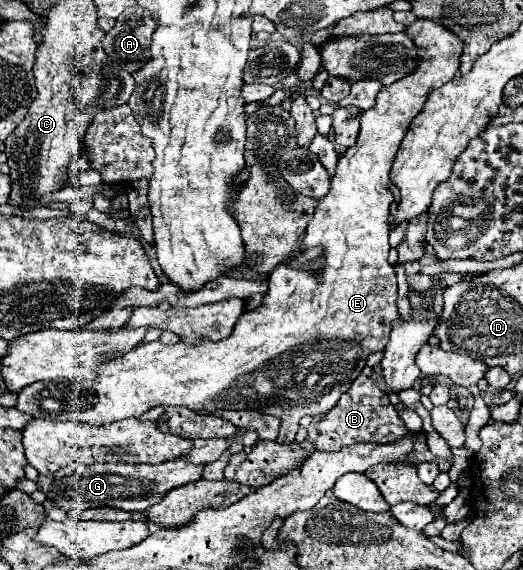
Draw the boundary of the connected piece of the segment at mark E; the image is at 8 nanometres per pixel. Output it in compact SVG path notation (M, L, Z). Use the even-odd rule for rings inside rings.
M416 19L406 27L406 35L418 47L418 67L412 75L386 85L376 97L376 105L362 113L362 127L356 141L356 147L348 149L336 167L332 187L324 199L318 199L316 213L308 223L304 243L308 247L322 245L326 251L324 267L320 275L312 271L296 271L288 265L276 267L268 277L268 293L258 309L242 315L240 323L230 337L218 343L200 343L200 345L162 345L160 341L148 345L136 345L124 357L118 357L110 363L102 363L96 369L96 377L90 381L40 381L28 385L20 391L16 407L22 413L44 419L60 419L72 423L90 423L106 425L122 421L128 417L140 417L152 407L186 407L198 415L210 415L220 409L250 409L282 419L282 433L286 433L288 443L294 441L298 431L298 421L304 415L322 415L336 407L342 393L348 391L352 381L360 375L366 365L366 357L374 351L382 351L388 343L388 331L398 319L398 283L394 267L388 263L388 215L392 193L388 191L390 167L396 151L412 123L412 119L424 107L432 89L448 83L460 67L462 41L452 35L452 31L430 19Z

